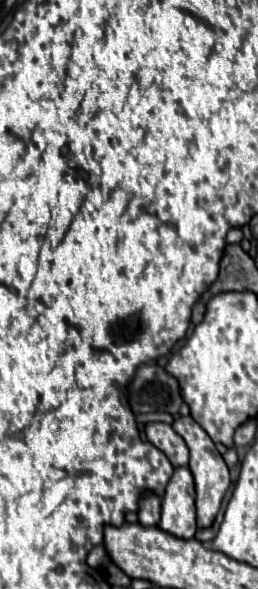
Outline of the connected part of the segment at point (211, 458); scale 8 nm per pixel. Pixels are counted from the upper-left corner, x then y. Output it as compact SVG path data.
M179 416L177 420L173 420L173 430L185 440L189 452L191 452L191 460L189 460L189 470L195 478L195 490L197 490L197 498L195 498L195 506L197 506L197 524L199 528L209 528L219 512L221 500L227 492L227 488L231 486L231 478L229 478L229 468L223 462L223 456L217 452L215 444L211 442L211 438L207 436L207 432L191 418L191 416Z

